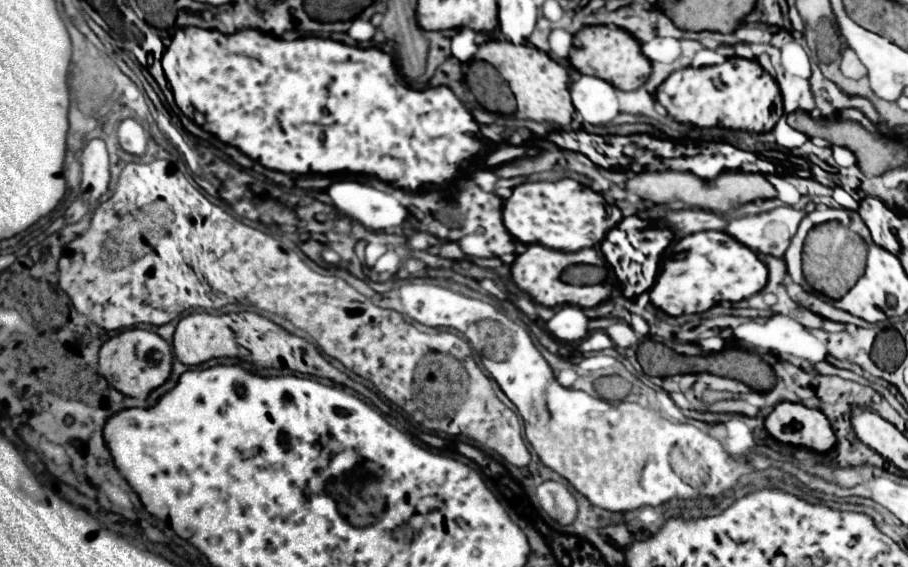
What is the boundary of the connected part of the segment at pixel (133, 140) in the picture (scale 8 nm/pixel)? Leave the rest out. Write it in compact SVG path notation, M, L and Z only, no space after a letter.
M127 118L119 126L119 144L125 152L133 156L143 156L147 148L147 134L141 124L133 118Z

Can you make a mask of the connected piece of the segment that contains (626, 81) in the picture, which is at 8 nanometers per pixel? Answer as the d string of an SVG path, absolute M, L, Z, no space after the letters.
M585 26L573 36L569 62L581 74L597 76L619 90L637 90L651 72L651 62L643 56L639 42L625 30L613 26Z

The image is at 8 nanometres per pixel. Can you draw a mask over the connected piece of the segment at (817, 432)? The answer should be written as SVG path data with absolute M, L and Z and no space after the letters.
M777 404L765 418L765 428L775 440L783 444L801 446L819 454L829 452L837 444L835 432L829 428L825 414L803 404Z

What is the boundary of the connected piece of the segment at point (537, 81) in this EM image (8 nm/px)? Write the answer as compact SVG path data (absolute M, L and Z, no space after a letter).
M489 40L479 46L477 60L485 60L493 64L499 74L509 82L511 92L517 100L517 118L527 118L535 122L549 122L561 128L567 128L573 118L573 104L569 100L569 74L567 70L551 60L545 52L539 52L535 46L515 46L511 42Z

